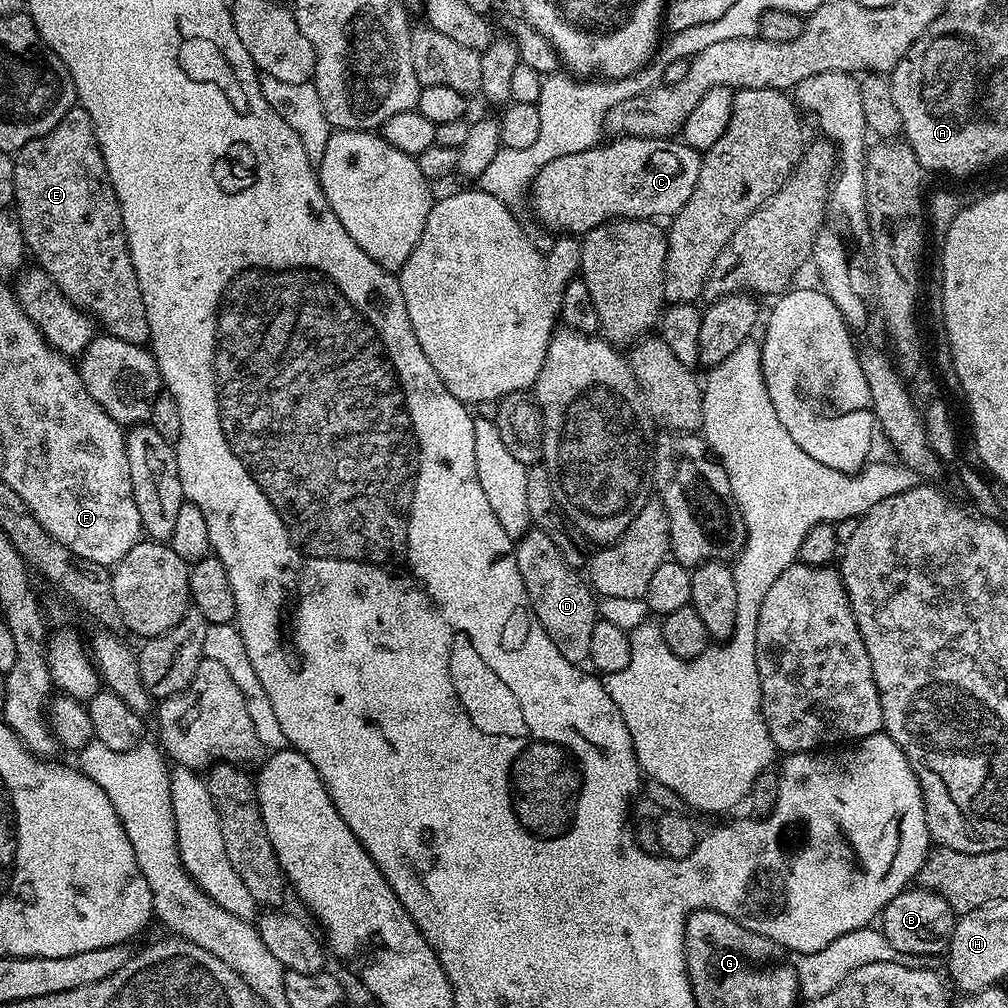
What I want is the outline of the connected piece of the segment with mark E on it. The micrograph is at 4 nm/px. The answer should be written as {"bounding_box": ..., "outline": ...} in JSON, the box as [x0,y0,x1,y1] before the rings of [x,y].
{"bounding_box":[14,106,150,345],"outline":[[[73,106],[66,115],[58,122],[58,126],[54,126],[54,130],[50,130],[46,134],[42,134],[38,138],[34,138],[30,142],[26,142],[26,146],[22,146],[20,151],[14,156],[14,211],[15,219],[20,226],[20,233],[24,236],[25,249],[37,260],[39,271],[45,272],[48,277],[58,286],[58,290],[62,290],[62,294],[66,300],[69,300],[75,308],[82,312],[87,312],[89,316],[95,318],[105,333],[110,336],[117,336],[124,339],[128,343],[147,345],[149,343],[148,335],[150,334],[150,326],[146,318],[146,306],[142,302],[142,294],[138,286],[138,278],[134,274],[134,262],[130,258],[130,250],[126,242],[126,234],[122,226],[122,214],[120,207],[116,201],[116,195],[112,189],[112,184],[108,180],[106,174],[106,166],[104,159],[100,153],[100,147],[96,141],[94,134],[94,124],[92,119],[88,117],[83,108]]]}

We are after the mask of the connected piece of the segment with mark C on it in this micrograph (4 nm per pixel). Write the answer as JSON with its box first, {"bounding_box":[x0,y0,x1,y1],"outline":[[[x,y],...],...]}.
{"bounding_box":[530,136,701,234],"outline":[[[621,136],[611,142],[613,144],[601,142],[590,150],[556,158],[542,166],[540,173],[533,178],[530,189],[532,212],[546,227],[560,232],[556,234],[583,234],[615,219],[655,221],[660,218],[656,216],[672,218],[693,194],[701,161],[697,149],[676,138],[651,140],[641,136]]]}

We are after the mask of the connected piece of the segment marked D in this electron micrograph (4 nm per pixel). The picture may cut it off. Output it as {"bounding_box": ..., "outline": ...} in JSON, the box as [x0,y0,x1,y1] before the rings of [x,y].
{"bounding_box":[514,530,598,665],"outline":[[[529,530],[515,541],[514,551],[526,594],[538,622],[542,622],[542,630],[550,634],[550,642],[558,646],[566,662],[583,665],[590,654],[590,638],[594,638],[598,619],[597,601],[587,579],[565,562],[558,546],[545,532]]]}

